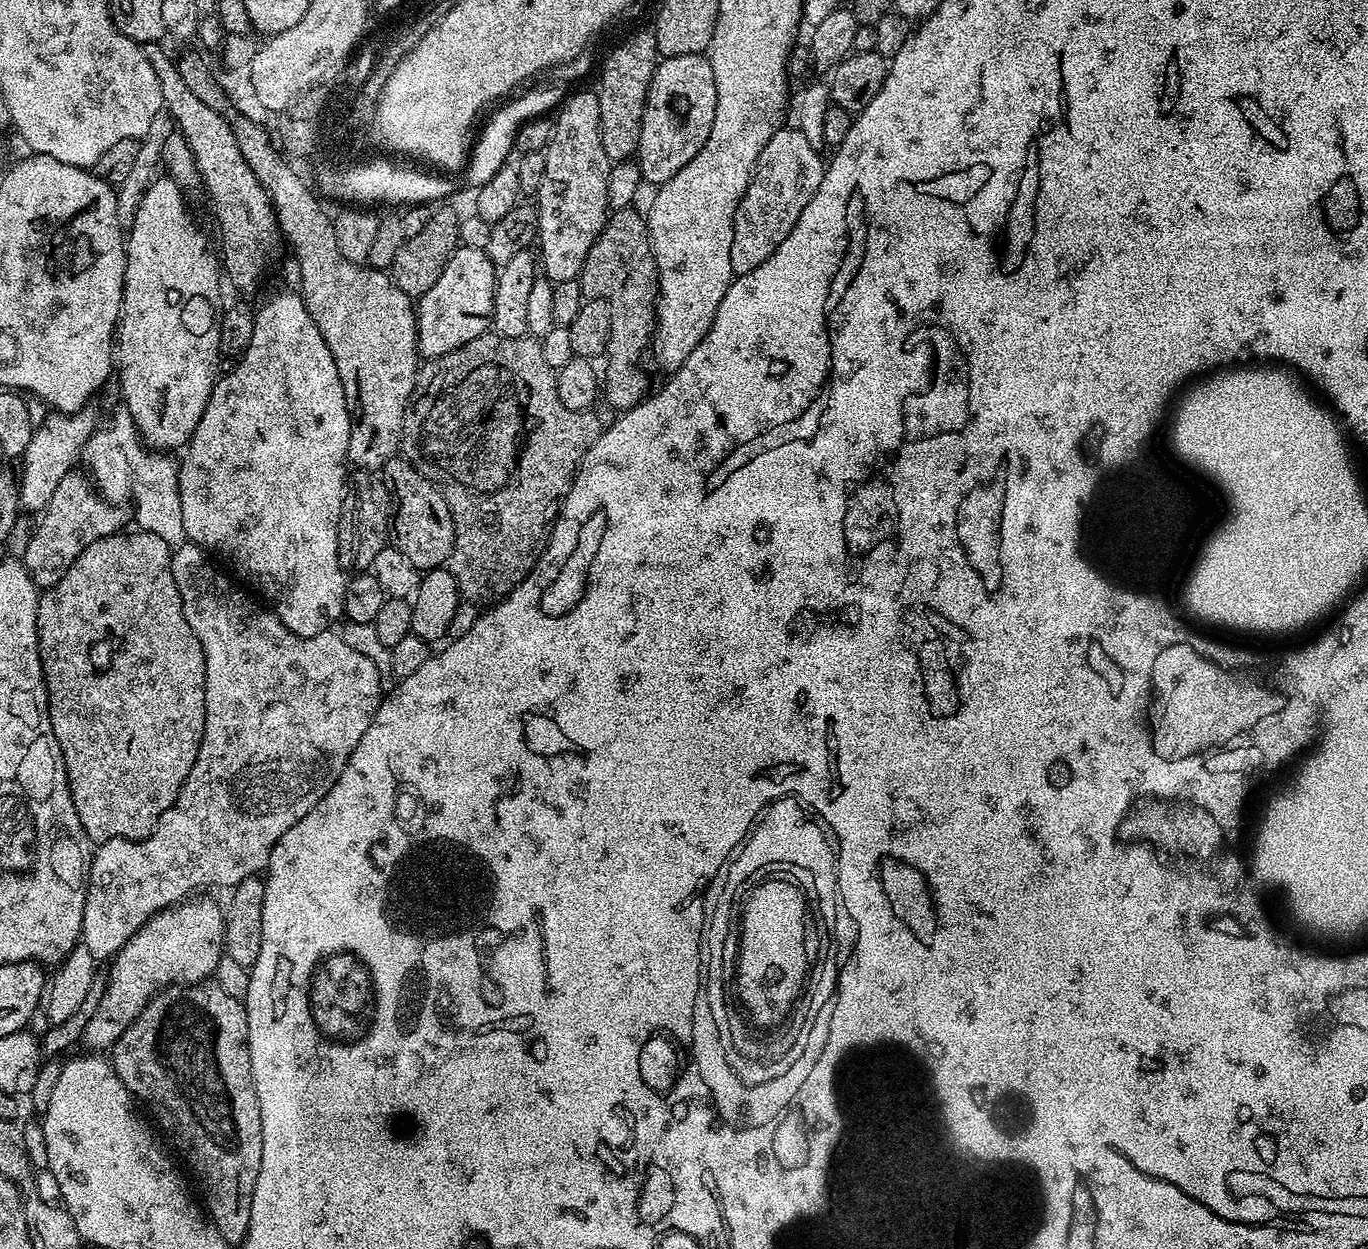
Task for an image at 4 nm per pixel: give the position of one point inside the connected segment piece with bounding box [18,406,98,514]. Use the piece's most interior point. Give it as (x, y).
(56, 444)

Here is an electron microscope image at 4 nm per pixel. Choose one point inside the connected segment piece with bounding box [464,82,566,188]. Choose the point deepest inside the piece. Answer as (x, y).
(491, 149)

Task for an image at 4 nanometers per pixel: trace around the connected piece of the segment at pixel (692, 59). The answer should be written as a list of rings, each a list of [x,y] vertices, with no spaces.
[[[707,55],[670,56],[657,63],[650,78],[634,153],[645,185],[659,186],[674,178],[674,174],[678,174],[678,170],[682,170],[682,166],[686,166],[686,162],[706,146],[710,126],[714,126],[717,102],[714,70]]]

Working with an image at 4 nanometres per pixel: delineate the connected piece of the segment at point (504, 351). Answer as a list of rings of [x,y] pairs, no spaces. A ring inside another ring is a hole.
[[[491,330],[483,332],[478,338],[466,342],[466,346],[445,356],[429,359],[419,369],[418,376],[417,386],[412,391],[408,409],[404,412],[404,430],[400,434],[402,456],[440,491],[442,498],[448,503],[456,541],[448,556],[446,567],[454,574],[461,597],[477,606],[491,606],[509,596],[531,574],[532,567],[546,547],[550,529],[560,514],[560,506],[564,503],[564,496],[570,490],[577,468],[590,450],[590,446],[594,446],[594,442],[600,437],[602,423],[600,424],[599,418],[595,416],[595,411],[575,412],[566,410],[566,406],[562,406],[562,398],[558,398],[556,389],[556,372],[550,366],[546,366],[540,341],[531,335],[522,338],[506,338]]]

